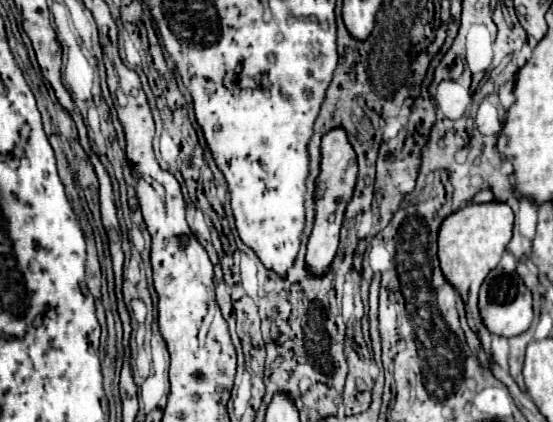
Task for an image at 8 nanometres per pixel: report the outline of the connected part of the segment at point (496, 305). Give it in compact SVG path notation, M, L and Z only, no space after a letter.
M490 273L480 289L480 297L478 297L478 309L480 309L480 317L482 323L486 325L486 329L494 335L502 335L502 337L516 337L520 333L524 333L534 317L532 311L532 293L524 287L522 279L512 273Z

